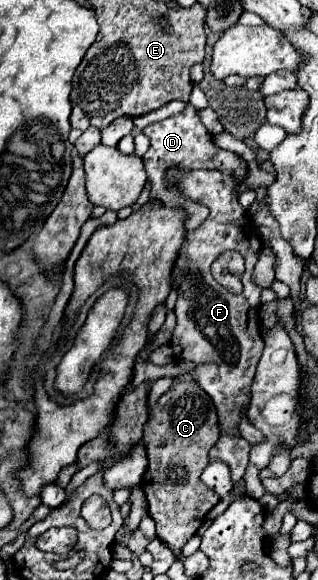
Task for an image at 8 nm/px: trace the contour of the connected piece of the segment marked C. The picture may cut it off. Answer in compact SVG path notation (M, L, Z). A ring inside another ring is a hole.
M193 380L173 384L151 408L151 418L147 420L145 432L143 432L149 466L147 466L147 472L143 474L141 484L143 484L145 498L147 498L149 516L155 520L157 538L161 538L165 544L169 544L173 554L177 554L189 542L189 538L203 524L207 512L219 502L219 496L215 496L215 492L211 492L199 478L201 472L209 464L209 450L211 450L211 446L215 446L217 440L219 440L219 426L217 426L215 404L207 396L207 392L203 392L197 386L197 382L193 382Z

